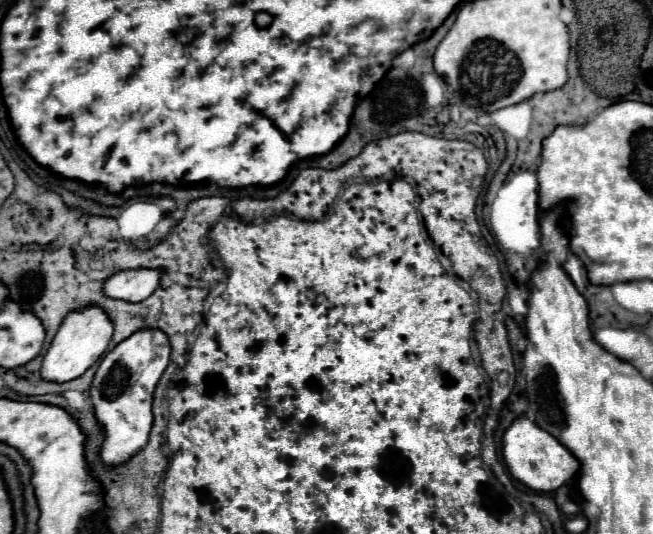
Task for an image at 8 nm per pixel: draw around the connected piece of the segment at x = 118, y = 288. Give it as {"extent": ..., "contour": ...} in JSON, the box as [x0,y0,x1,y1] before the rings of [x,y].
{"extent":[104,268,162,302],"contour":[[[162,268],[120,270],[104,282],[104,294],[128,302],[142,302],[160,284]]]}

